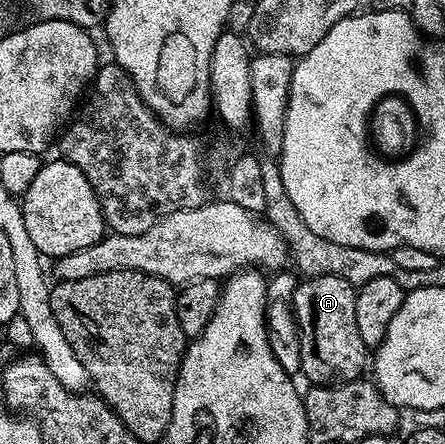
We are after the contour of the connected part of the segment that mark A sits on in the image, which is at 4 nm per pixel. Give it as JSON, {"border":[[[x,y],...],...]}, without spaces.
{"border":[[[335,275],[305,277],[293,296],[293,313],[301,329],[301,373],[313,385],[356,381],[367,369],[367,346],[355,323],[357,289]]]}

